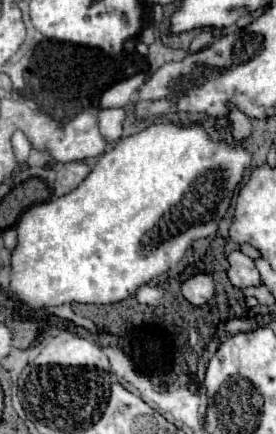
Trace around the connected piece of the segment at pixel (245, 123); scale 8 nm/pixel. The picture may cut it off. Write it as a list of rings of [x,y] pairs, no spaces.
[[[228,102],[228,110],[230,110],[230,120],[232,120],[232,126],[234,126],[234,138],[236,140],[244,140],[250,136],[250,120],[240,112],[238,106],[234,106],[232,102]]]

